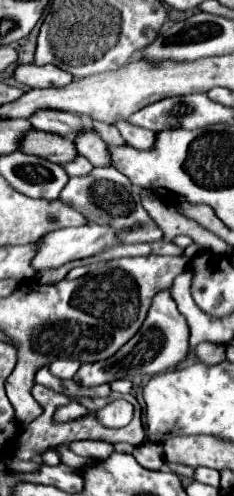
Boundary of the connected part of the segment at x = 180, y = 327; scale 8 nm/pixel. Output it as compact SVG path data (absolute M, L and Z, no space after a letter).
M160 291L152 301L152 307L150 307L148 317L142 323L140 331L124 347L120 347L120 351L116 355L112 355L110 359L100 361L100 363L84 363L78 369L74 379L86 387L94 387L94 385L110 383L116 379L134 379L140 375L158 375L158 373L178 365L180 361L184 361L188 357L188 353L190 353L188 323L180 315L180 311L176 309L176 303L172 301L170 291Z

